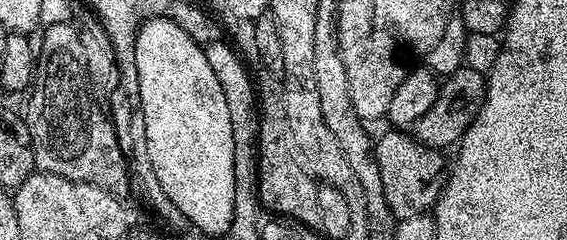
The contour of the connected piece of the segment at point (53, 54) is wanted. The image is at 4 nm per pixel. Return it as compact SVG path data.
M62 22L47 26L43 32L44 38L41 39L40 45L38 41L36 80L30 93L32 98L28 101L28 113L26 112L37 170L42 173L53 173L71 181L90 183L94 187L102 187L116 197L127 198L128 189L130 193L130 170L126 149L121 138L120 141L116 138L115 127L100 110L101 102L93 96L92 87L88 84L86 58L77 26Z

